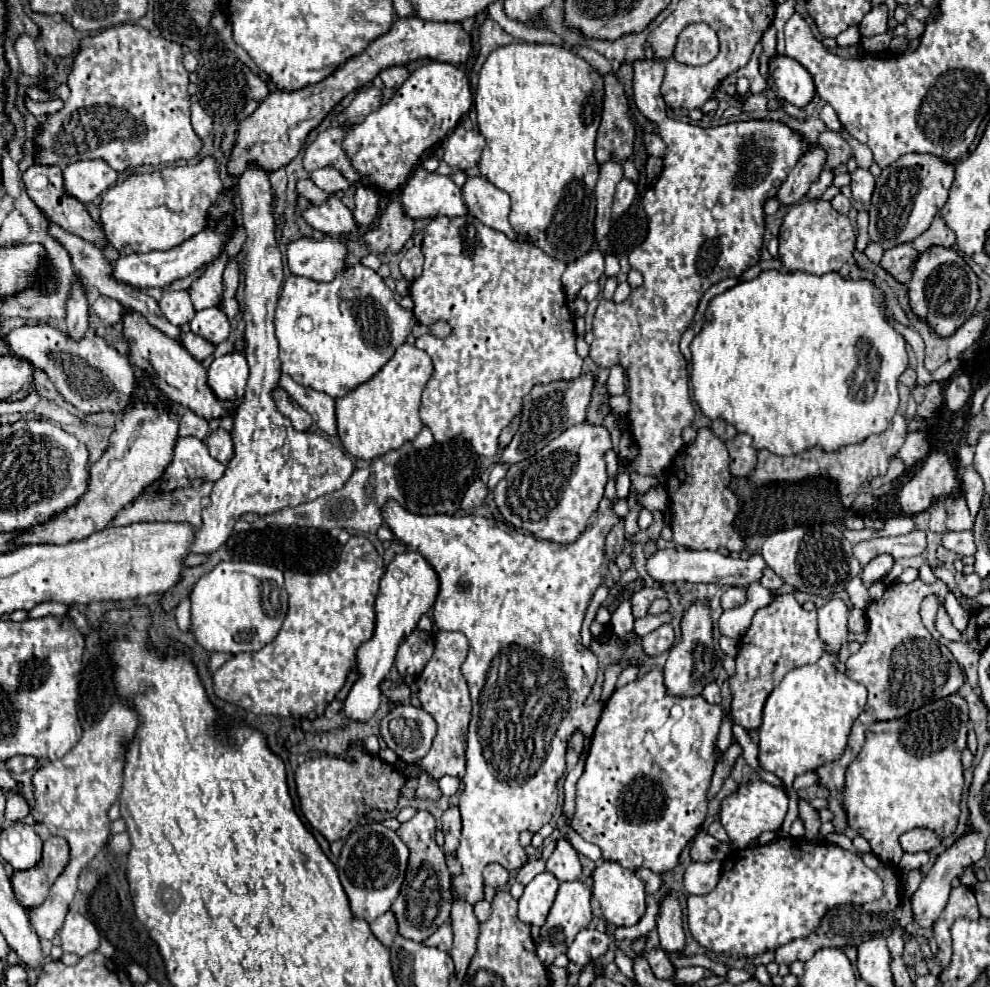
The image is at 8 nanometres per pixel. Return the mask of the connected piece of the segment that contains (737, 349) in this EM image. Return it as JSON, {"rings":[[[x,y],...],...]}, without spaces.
{"rings":[[[761,271],[751,281],[739,281],[731,289],[721,295],[715,295],[705,313],[705,325],[699,335],[691,341],[691,385],[693,397],[701,407],[703,415],[709,419],[725,419],[731,423],[739,433],[747,433],[753,437],[755,449],[771,449],[771,453],[801,453],[809,447],[821,447],[825,451],[835,451],[849,443],[861,443],[873,433],[881,433],[891,425],[891,419],[899,405],[897,395],[897,381],[899,375],[907,369],[907,351],[905,339],[885,321],[883,309],[883,295],[875,289],[871,281],[853,281],[843,279],[839,273],[825,273],[825,275],[811,275],[803,271]]]}

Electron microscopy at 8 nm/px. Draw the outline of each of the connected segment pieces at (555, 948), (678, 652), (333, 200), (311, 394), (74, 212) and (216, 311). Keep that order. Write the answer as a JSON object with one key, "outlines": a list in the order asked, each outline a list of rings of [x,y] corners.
{"outlines":[[[[581,881],[561,883],[557,897],[555,897],[555,903],[547,915],[547,921],[541,927],[541,945],[537,939],[537,957],[541,959],[541,963],[545,967],[549,967],[557,955],[561,955],[569,949],[569,945],[577,937],[577,933],[581,929],[585,929],[589,923],[591,923],[591,891],[587,889],[587,885]]],[[[697,601],[689,609],[685,609],[681,631],[683,631],[683,637],[677,645],[671,647],[665,667],[663,667],[665,687],[667,687],[667,695],[671,697],[695,697],[695,695],[701,695],[703,687],[715,681],[721,671],[721,661],[715,655],[713,637],[711,637],[711,631],[713,631],[711,609],[705,601]]],[[[329,195],[329,199],[321,205],[309,203],[301,217],[321,233],[343,233],[359,237],[359,227],[355,225],[351,211],[335,195]]],[[[281,373],[279,377],[279,387],[285,389],[315,421],[315,425],[325,431],[327,435],[335,435],[337,429],[335,429],[335,401],[321,393],[321,391],[315,391],[311,387],[303,387],[303,385],[297,385],[289,375]]],[[[33,165],[23,173],[23,181],[25,181],[29,197],[37,203],[37,207],[41,211],[47,213],[47,217],[53,223],[57,223],[59,227],[67,229],[69,233],[73,233],[73,235],[77,235],[77,237],[81,237],[81,239],[97,245],[97,247],[107,247],[107,237],[103,233],[103,225],[99,221],[93,221],[93,217],[89,215],[85,205],[65,191],[63,171],[59,165]]],[[[209,307],[209,309],[197,311],[197,315],[189,323],[189,327],[195,335],[211,341],[213,345],[223,343],[229,337],[229,331],[231,331],[229,319],[219,307]]]]}

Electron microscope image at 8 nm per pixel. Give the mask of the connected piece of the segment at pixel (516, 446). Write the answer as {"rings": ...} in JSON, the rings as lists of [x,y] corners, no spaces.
{"rings":[[[581,373],[577,379],[571,381],[551,381],[545,385],[543,383],[535,385],[523,397],[519,431],[513,435],[511,443],[503,449],[501,461],[507,465],[513,465],[515,461],[523,461],[523,457],[527,459],[535,455],[539,449],[543,449],[543,445],[559,437],[559,433],[563,433],[567,425],[577,425],[579,421],[585,421],[593,387],[595,387],[595,379],[591,373]]]}

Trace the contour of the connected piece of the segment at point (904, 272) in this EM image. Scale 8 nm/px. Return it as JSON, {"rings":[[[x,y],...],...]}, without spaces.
{"rings":[[[903,243],[903,245],[897,245],[895,249],[887,249],[883,253],[883,259],[881,259],[881,267],[893,275],[899,283],[907,285],[911,281],[911,273],[913,273],[913,267],[915,267],[915,261],[917,261],[917,253],[913,249],[911,243]]]}

